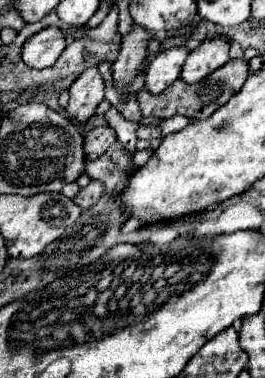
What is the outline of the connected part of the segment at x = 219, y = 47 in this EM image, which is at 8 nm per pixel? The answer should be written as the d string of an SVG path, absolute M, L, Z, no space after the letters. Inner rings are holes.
M222 35L204 39L196 49L190 51L180 79L184 79L186 83L200 81L202 77L216 71L230 59L228 51L230 51L230 39L226 39Z

